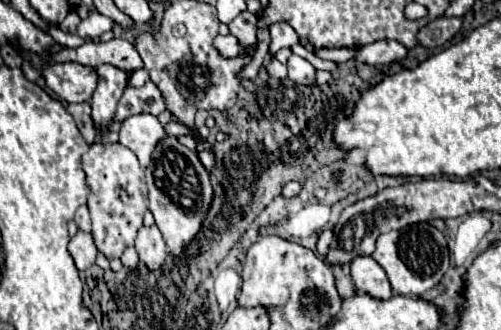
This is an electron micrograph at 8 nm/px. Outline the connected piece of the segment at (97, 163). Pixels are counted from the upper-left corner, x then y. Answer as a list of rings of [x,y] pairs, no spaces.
[[[93,142],[89,152],[83,154],[83,170],[91,188],[87,206],[93,220],[93,240],[109,260],[119,258],[127,246],[133,246],[137,230],[143,226],[143,214],[147,210],[147,184],[143,168],[137,156],[121,144]]]

